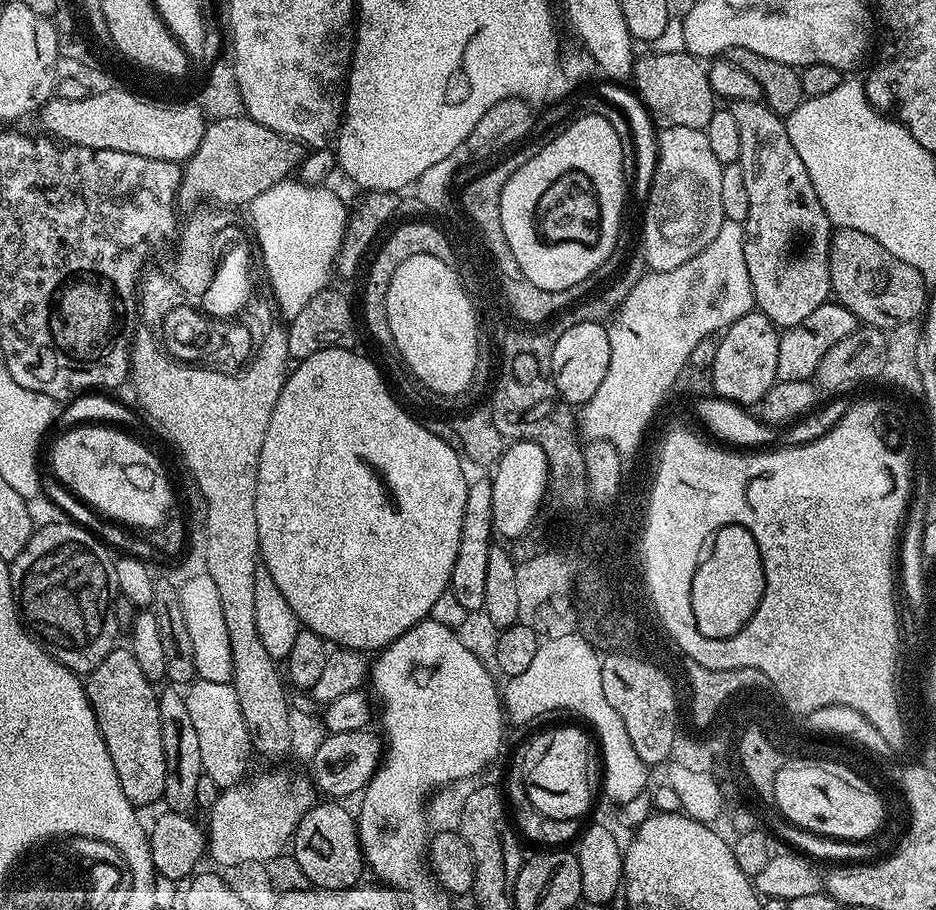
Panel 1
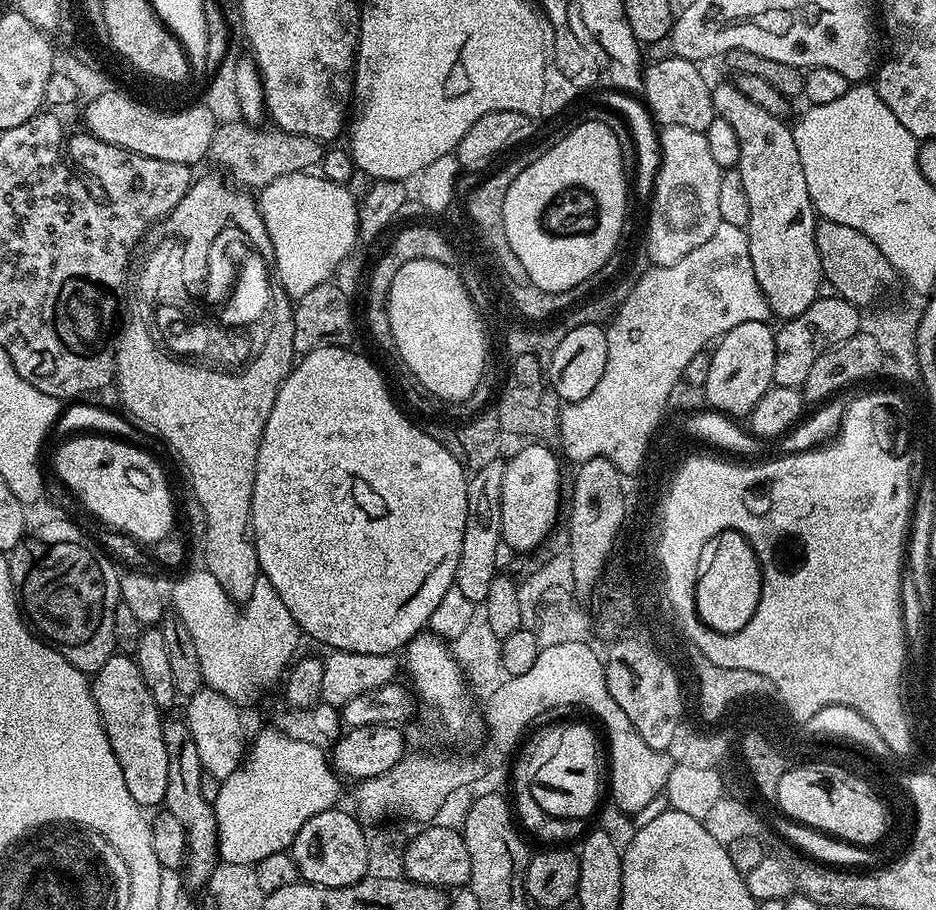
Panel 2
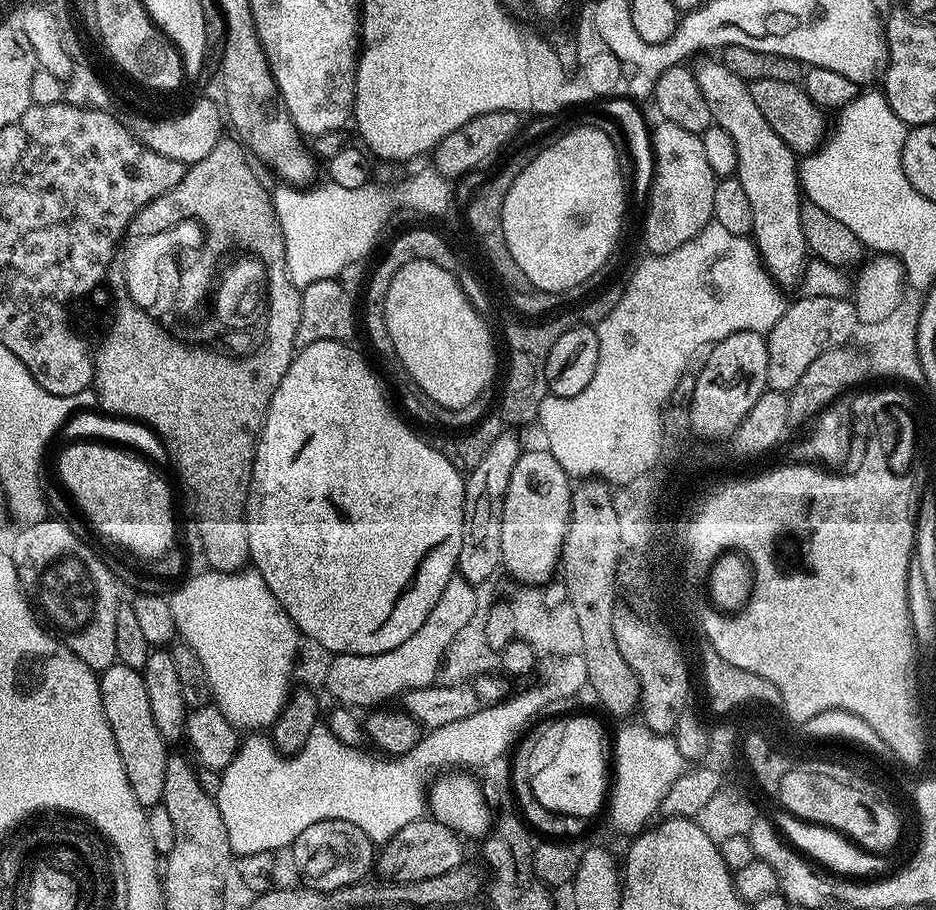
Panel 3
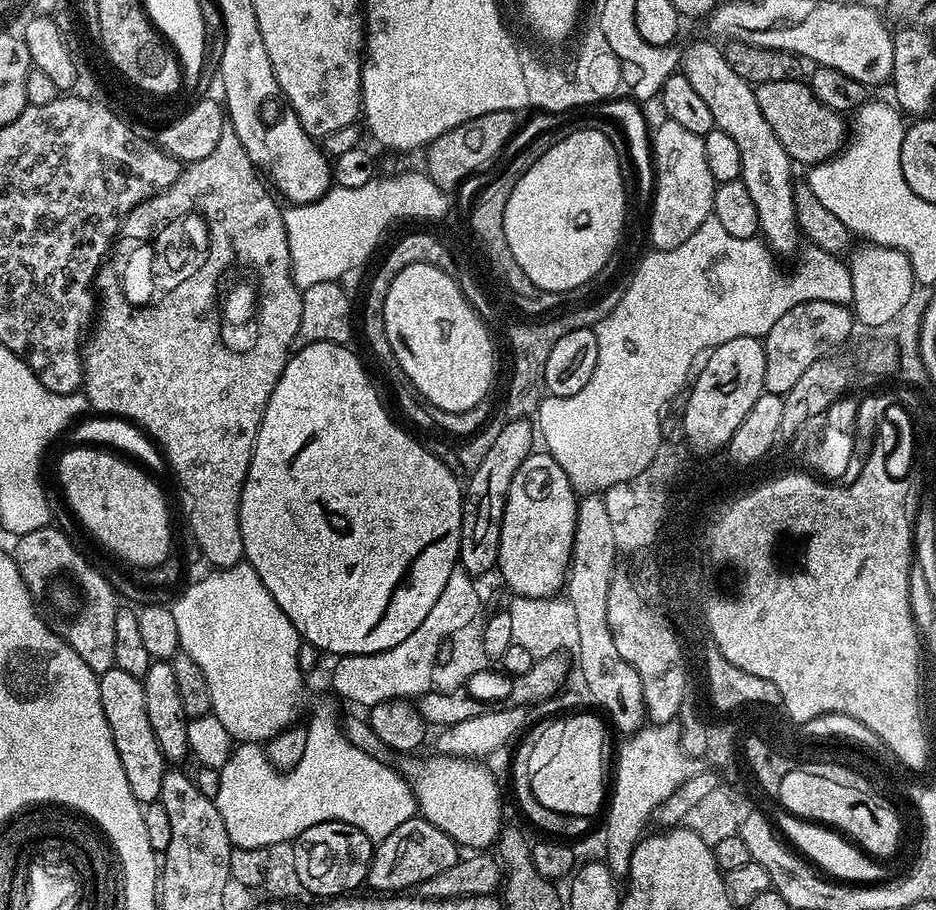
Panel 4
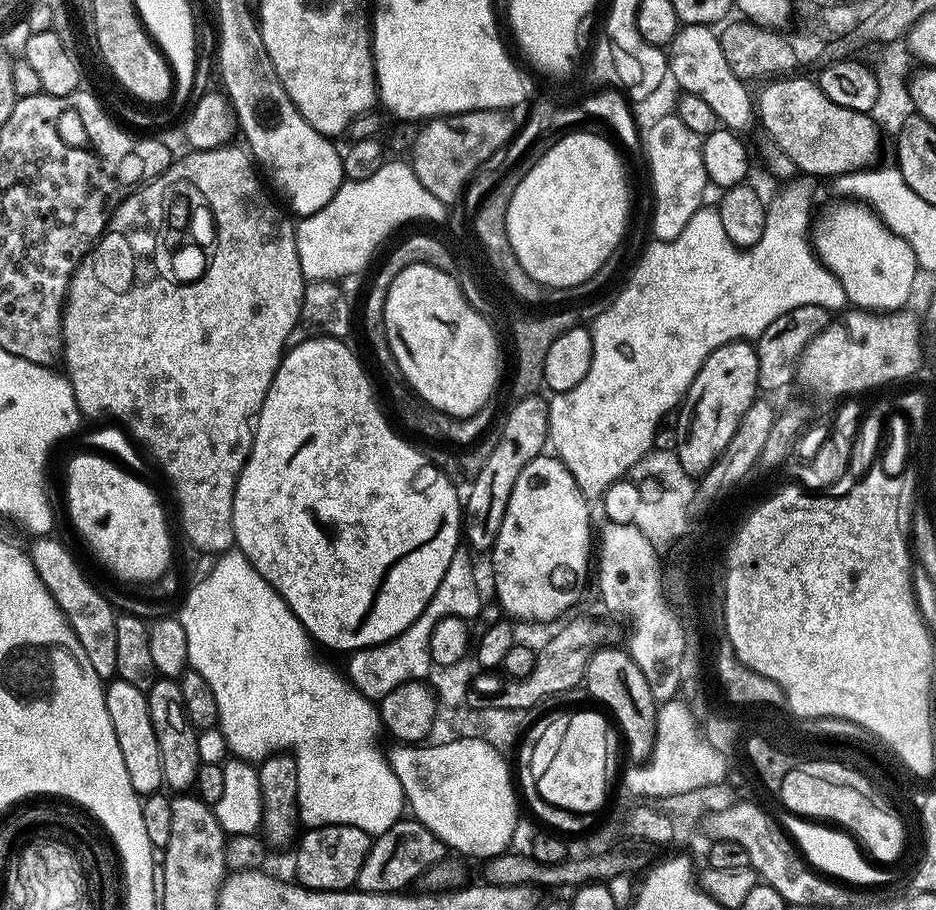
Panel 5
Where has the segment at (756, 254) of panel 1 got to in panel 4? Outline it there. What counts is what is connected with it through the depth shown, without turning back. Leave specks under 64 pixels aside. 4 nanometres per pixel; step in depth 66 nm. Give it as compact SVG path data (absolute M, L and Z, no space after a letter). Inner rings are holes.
M696 40L682 52L682 71L690 78L690 86L694 86L706 106L710 106L716 127L738 142L738 151L742 154L740 179L746 190L750 190L750 198L758 209L759 235L777 257L790 255L796 243L802 240L802 233L796 226L796 192L792 188L794 161L782 142L778 142L774 130L770 130L770 122L762 118L753 85L738 78L738 74L730 70L730 62L726 62L723 51L708 40Z

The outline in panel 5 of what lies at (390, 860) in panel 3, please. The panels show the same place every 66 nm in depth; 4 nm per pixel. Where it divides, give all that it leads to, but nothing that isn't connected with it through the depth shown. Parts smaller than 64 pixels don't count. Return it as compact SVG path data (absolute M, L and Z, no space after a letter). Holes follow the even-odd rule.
M401 818L388 832L375 837L372 848L366 854L366 862L362 862L362 870L358 870L355 887L361 892L402 892L411 889L416 879L423 877L435 864L445 859L446 847L430 829L415 818Z

